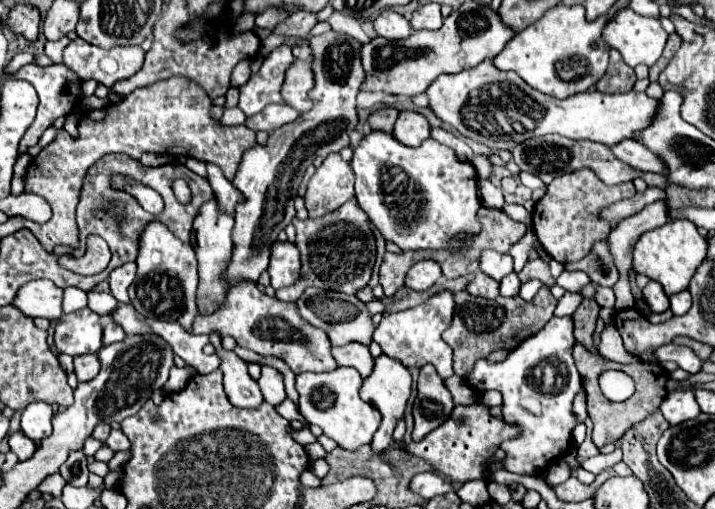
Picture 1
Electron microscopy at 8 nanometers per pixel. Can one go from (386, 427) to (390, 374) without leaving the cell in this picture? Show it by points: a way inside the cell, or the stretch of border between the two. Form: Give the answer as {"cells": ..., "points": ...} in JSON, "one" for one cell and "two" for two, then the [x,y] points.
{"cells":"one","points":[[386,400]]}

